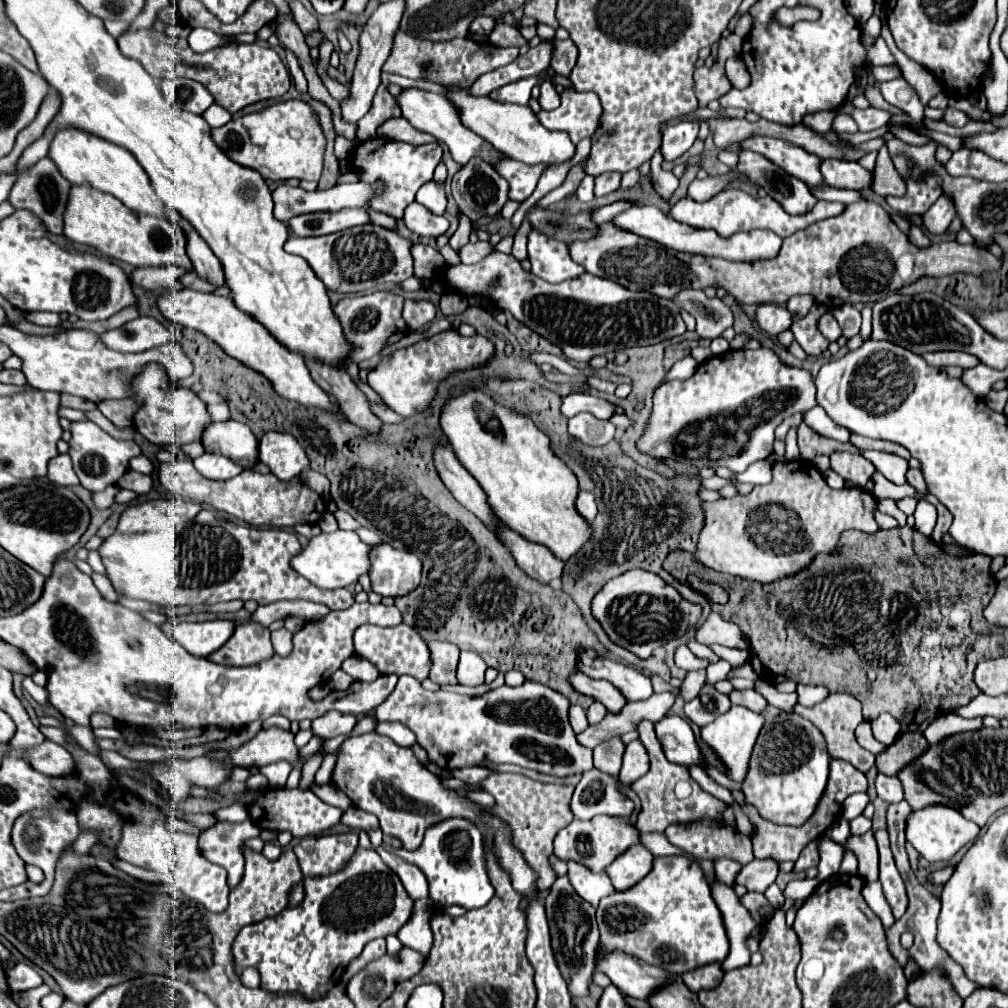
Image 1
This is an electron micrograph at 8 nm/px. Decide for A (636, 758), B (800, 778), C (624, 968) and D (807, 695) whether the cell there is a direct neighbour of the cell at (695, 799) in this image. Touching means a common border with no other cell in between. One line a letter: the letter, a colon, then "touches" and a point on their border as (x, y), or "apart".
A: touches (648, 761)
B: apart
C: apart
D: apart

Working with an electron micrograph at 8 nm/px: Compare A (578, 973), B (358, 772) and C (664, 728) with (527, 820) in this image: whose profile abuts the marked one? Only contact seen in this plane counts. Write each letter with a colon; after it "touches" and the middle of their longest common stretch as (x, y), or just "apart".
A: touches (550, 885)
B: touches (510, 841)
C: apart

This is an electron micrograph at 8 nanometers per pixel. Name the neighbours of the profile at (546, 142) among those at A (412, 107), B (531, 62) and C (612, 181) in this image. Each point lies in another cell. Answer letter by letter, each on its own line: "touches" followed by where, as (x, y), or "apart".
A: touches (469, 128)
B: touches (477, 95)
C: apart

